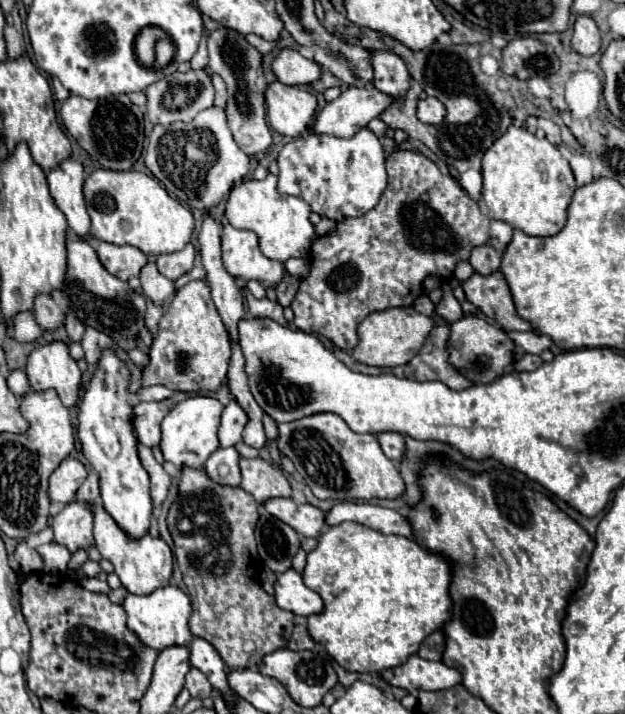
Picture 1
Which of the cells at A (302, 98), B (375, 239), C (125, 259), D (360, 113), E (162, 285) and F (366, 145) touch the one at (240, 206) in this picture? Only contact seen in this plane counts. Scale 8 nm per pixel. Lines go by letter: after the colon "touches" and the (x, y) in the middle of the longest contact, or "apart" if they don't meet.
A: apart
B: touches (310, 247)
C: apart
D: apart
E: apart
F: touches (292, 195)

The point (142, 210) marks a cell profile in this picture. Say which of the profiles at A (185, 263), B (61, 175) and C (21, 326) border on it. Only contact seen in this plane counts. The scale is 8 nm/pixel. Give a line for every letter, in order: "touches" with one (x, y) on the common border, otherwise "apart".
A: touches (172, 252)
B: touches (86, 206)
C: apart

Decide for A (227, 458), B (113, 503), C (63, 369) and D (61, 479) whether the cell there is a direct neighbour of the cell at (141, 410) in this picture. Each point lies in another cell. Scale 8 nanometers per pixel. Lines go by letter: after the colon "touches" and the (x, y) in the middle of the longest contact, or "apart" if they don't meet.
A: apart
B: touches (133, 424)
C: apart
D: apart

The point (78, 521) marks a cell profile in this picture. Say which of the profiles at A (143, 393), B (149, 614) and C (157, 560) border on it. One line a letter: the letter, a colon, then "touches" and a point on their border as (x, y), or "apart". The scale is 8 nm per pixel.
A: apart
B: apart
C: touches (92, 523)

